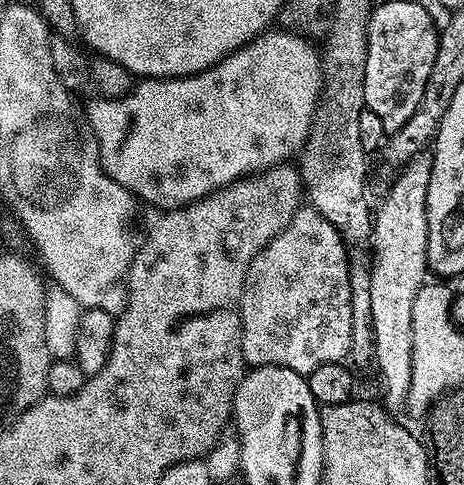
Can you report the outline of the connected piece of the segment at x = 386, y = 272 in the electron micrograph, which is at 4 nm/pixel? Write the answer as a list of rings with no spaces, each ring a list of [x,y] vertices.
[[[429,152],[418,153],[410,161],[407,161],[405,165],[401,166],[398,178],[390,185],[390,190],[386,193],[386,198],[379,203],[378,207],[373,210],[373,234],[372,244],[374,243],[374,266],[368,269],[371,277],[371,297],[372,297],[372,327],[375,329],[375,353],[373,360],[378,363],[378,373],[382,376],[382,389],[386,392],[386,401],[384,405],[387,410],[395,411],[394,409],[402,409],[406,396],[408,395],[408,387],[410,386],[410,380],[412,379],[412,303],[416,299],[418,293],[423,292],[424,285],[422,280],[428,277],[428,266],[426,263],[426,252],[428,251],[428,211],[426,210],[426,204],[428,203],[428,179],[432,175],[432,156]]]

